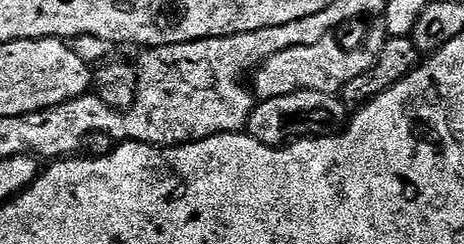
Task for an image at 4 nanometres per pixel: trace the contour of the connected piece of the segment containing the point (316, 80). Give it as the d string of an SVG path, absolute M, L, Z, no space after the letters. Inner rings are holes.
M384 27L373 28L361 44L344 44L330 34L311 42L311 46L291 46L291 50L279 50L264 60L251 76L251 92L258 101L267 98L279 98L283 94L295 94L299 90L319 90L320 92L340 93L341 88L371 68L379 50L383 50L387 39ZM253 80L253 84L252 84Z

